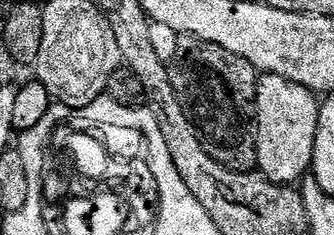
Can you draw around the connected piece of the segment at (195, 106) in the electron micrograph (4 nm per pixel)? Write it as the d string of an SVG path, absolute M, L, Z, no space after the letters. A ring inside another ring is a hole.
M192 38L181 39L168 68L171 86L197 128L207 154L231 171L254 171L257 167L257 68L247 58L223 50L223 46Z

